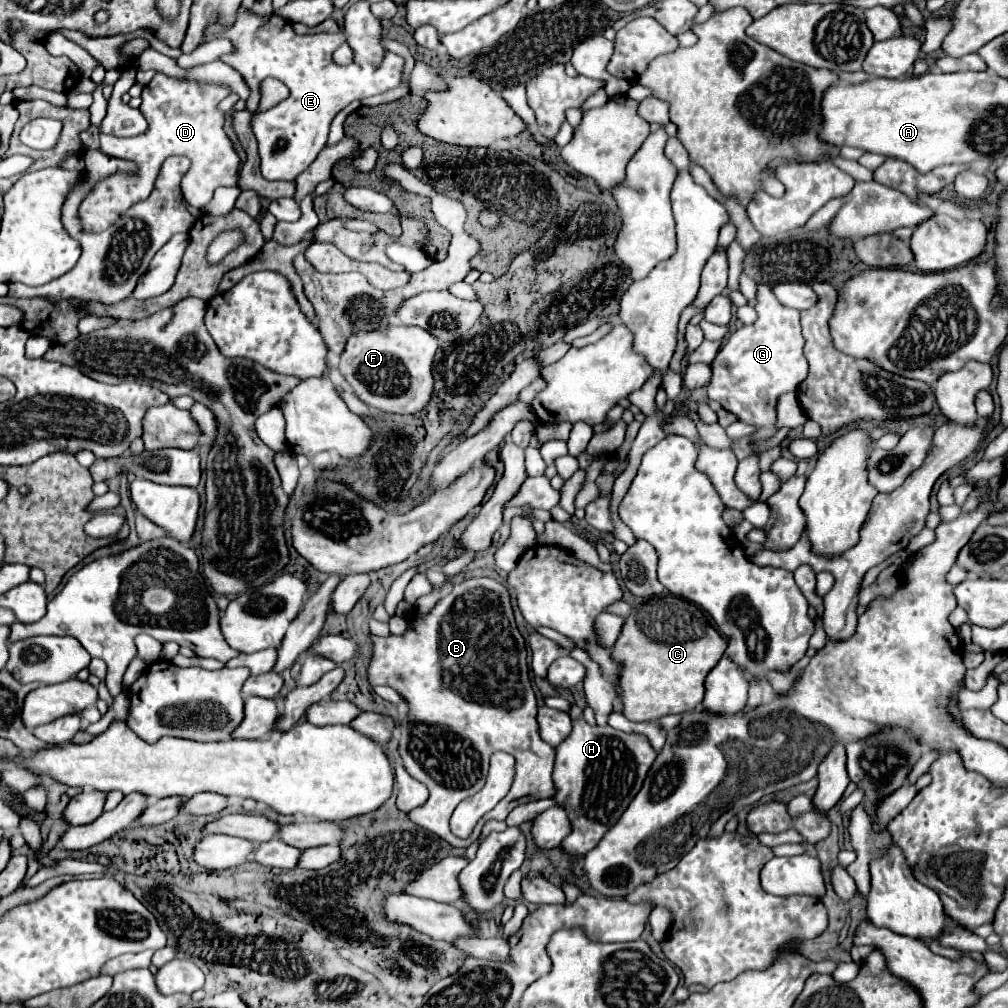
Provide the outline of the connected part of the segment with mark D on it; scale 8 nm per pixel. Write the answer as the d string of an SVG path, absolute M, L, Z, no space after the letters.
M156 73L150 84L144 86L140 104L140 112L148 122L148 130L136 138L110 138L106 134L100 134L100 152L120 160L134 162L136 172L114 172L102 178L84 196L78 210L82 230L100 232L112 226L116 218L120 218L120 214L124 214L124 210L128 210L132 204L144 200L154 186L160 164L168 156L186 156L192 162L190 170L182 178L182 194L192 208L202 210L212 200L216 188L236 186L240 158L234 152L222 128L224 114L216 110L216 104L226 96L228 96L226 88L194 84L186 80L172 80L162 73Z

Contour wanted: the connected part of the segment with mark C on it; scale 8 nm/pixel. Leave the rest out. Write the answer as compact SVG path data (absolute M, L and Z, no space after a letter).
M672 594L638 604L628 614L612 646L612 658L622 662L618 674L622 714L632 722L646 722L696 708L704 700L704 678L724 650L726 640L712 628L708 616L696 604Z

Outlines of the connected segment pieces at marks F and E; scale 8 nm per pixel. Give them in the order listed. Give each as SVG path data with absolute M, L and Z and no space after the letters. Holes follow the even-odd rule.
M386 326L380 330L352 332L338 370L352 386L354 394L372 408L384 412L412 414L430 402L432 394L432 358L438 340L418 326Z
M244 6L238 8L234 24L224 26L214 18L206 28L204 42L210 42L214 38L228 38L238 48L236 54L222 56L220 60L238 70L250 88L246 110L252 114L250 128L258 142L258 154L262 160L260 170L266 180L294 182L296 176L304 172L326 146L328 126L344 106L354 100L362 100L390 90L402 80L404 60L394 52L384 52L376 70L370 72L366 70L366 66L356 66L356 62L348 66L338 66L332 54L342 44L342 36L342 32L300 36L292 30L292 24L288 20L276 14L256 16ZM268 76L284 82L290 90L290 96L266 112L256 112L260 102L258 86ZM254 94L257 94L257 103L254 102Z

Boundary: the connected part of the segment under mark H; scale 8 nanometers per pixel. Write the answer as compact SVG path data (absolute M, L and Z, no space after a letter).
M584 720L574 722L574 732L556 748L556 794L552 800L562 806L572 824L572 832L562 840L560 848L572 858L584 858L604 834L620 820L642 780L656 758L656 750L642 734L628 734L612 726L588 726Z

